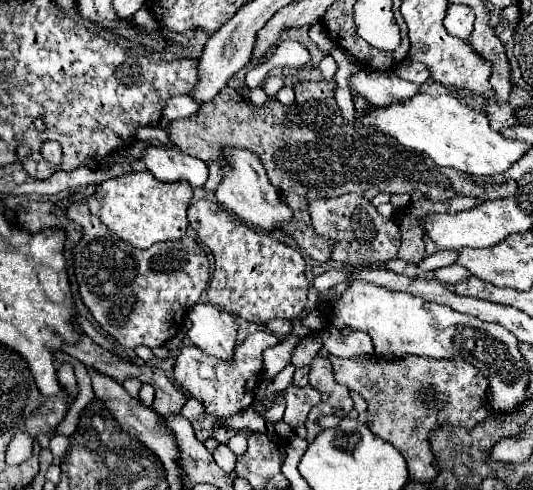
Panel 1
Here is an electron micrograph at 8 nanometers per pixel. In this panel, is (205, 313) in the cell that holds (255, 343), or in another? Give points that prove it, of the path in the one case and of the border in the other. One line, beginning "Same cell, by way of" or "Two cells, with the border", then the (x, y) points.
Two cells, with the border (194, 345), (200, 348), (200, 350), (216, 356), (216, 358), (230, 361), (233, 358), (237, 344)

